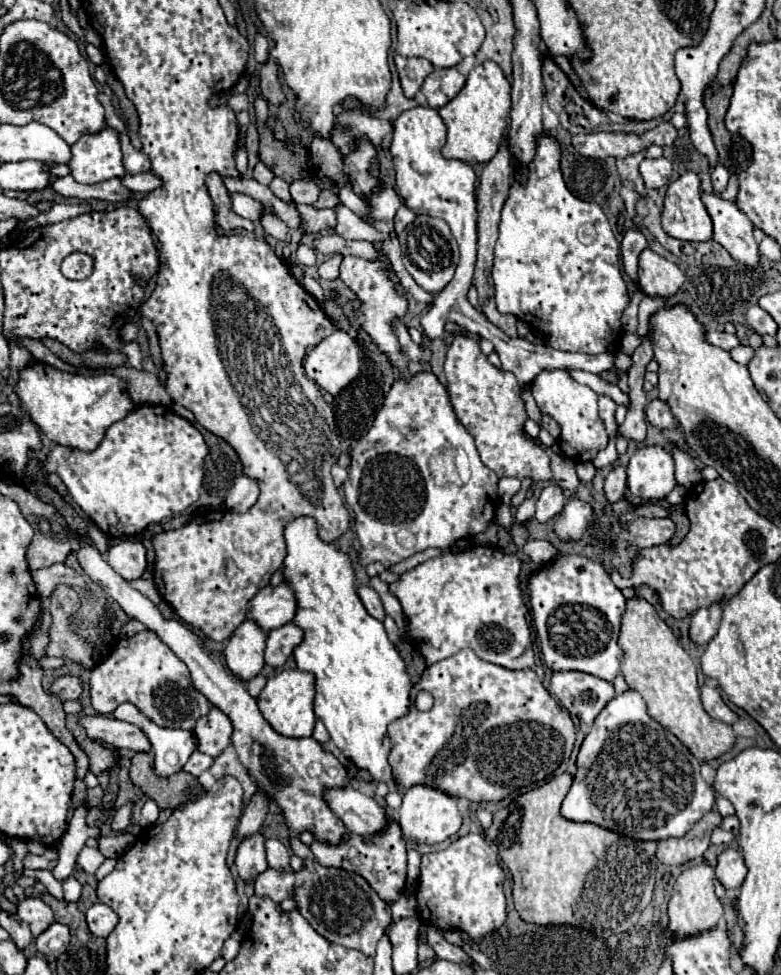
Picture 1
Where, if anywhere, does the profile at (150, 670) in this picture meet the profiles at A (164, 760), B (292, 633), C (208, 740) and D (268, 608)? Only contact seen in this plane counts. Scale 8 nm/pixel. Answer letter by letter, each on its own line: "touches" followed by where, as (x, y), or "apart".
A: touches (148, 717)
B: apart
C: touches (200, 717)
D: apart

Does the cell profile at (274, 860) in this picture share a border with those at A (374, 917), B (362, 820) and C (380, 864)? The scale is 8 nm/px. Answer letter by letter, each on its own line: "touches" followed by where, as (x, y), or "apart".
A: touches (280, 869)
B: apart
C: apart

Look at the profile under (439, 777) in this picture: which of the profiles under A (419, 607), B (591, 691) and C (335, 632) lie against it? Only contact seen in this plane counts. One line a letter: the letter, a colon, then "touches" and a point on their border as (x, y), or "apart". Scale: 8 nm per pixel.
A: touches (480, 659)
B: touches (559, 702)
C: touches (391, 743)

